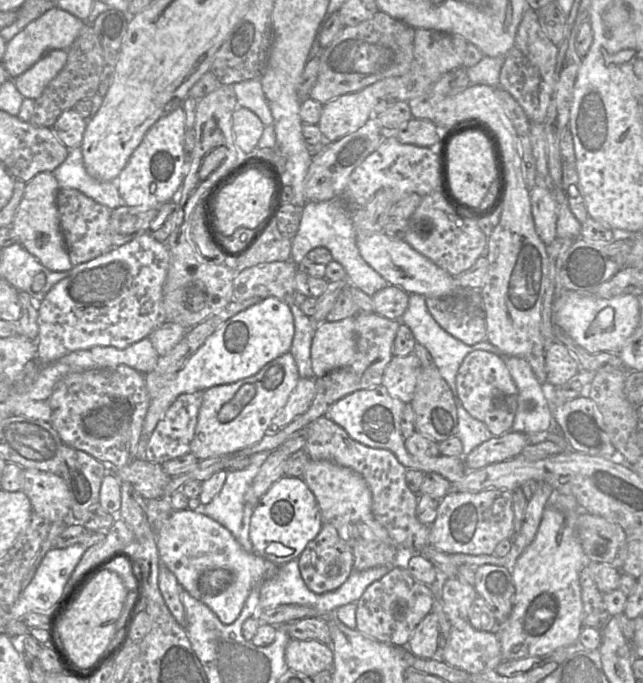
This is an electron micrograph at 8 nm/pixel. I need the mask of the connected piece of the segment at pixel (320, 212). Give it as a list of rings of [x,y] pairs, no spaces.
[[[340,197],[322,202],[307,202],[302,209],[298,231],[292,239],[290,260],[299,264],[314,248],[325,247],[330,251],[333,261],[339,262],[345,269],[349,278],[349,286],[357,287],[365,294],[372,296],[390,284],[362,258],[357,247],[356,238],[357,233],[351,214],[343,202],[340,201]]]

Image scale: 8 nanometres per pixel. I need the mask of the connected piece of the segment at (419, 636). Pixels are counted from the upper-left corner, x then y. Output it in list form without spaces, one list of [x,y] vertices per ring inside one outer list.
[[[429,613],[417,625],[409,642],[404,647],[419,658],[433,658],[439,648],[439,629],[437,617]]]

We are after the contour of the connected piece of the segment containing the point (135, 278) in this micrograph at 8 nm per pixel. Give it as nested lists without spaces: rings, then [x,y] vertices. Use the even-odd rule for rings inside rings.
[[[149,232],[112,248],[88,262],[73,266],[66,278],[59,281],[40,302],[38,316],[38,360],[49,364],[78,350],[95,346],[126,348],[142,340],[167,322],[163,303],[163,285],[170,261],[166,243],[153,238]]]

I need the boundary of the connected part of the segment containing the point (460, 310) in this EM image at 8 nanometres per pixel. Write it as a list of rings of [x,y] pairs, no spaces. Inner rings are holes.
[[[464,289],[457,296],[426,297],[425,302],[434,320],[454,338],[469,346],[487,340],[480,291]]]

